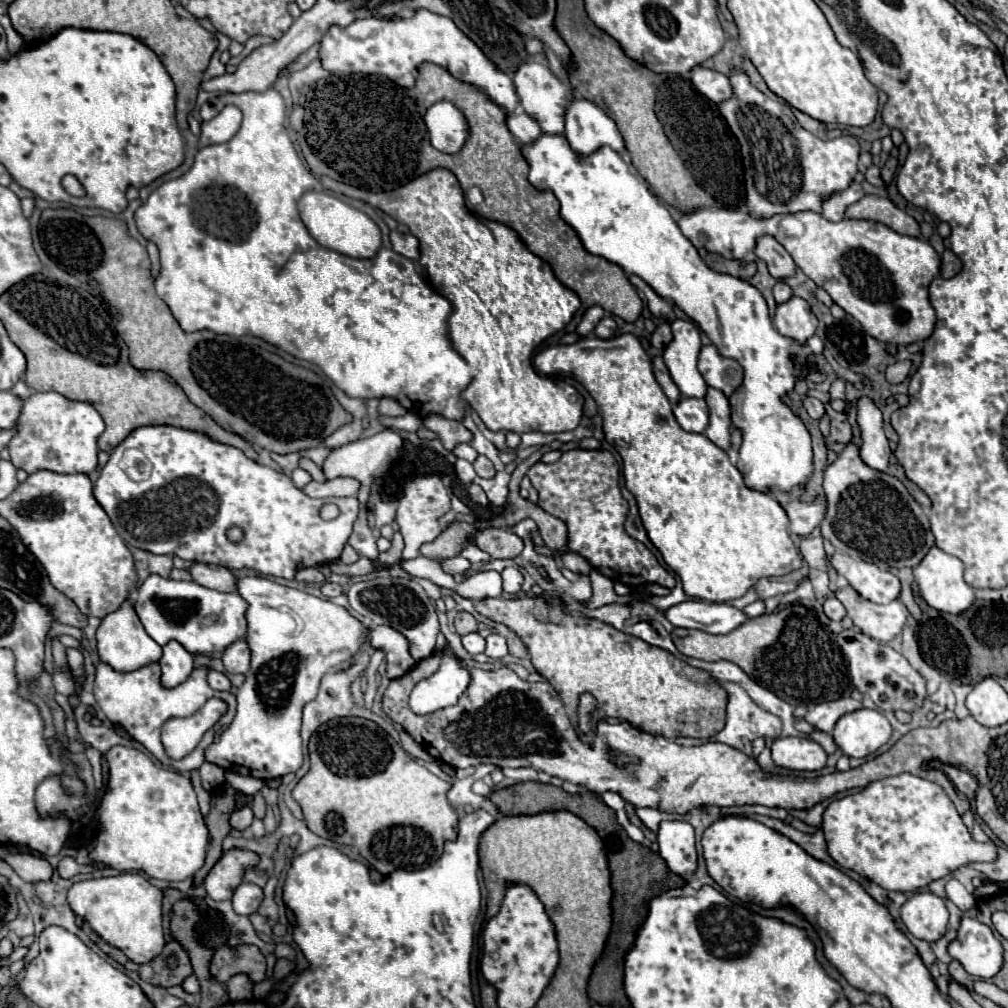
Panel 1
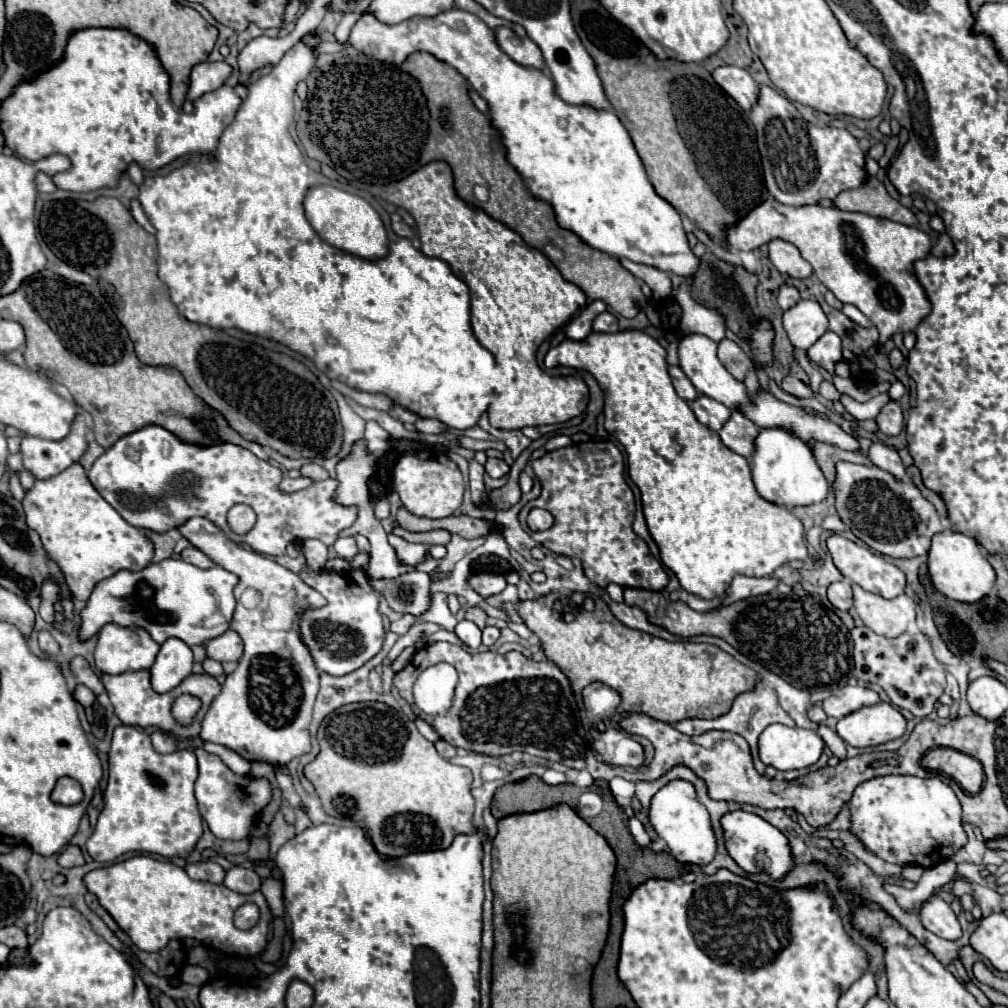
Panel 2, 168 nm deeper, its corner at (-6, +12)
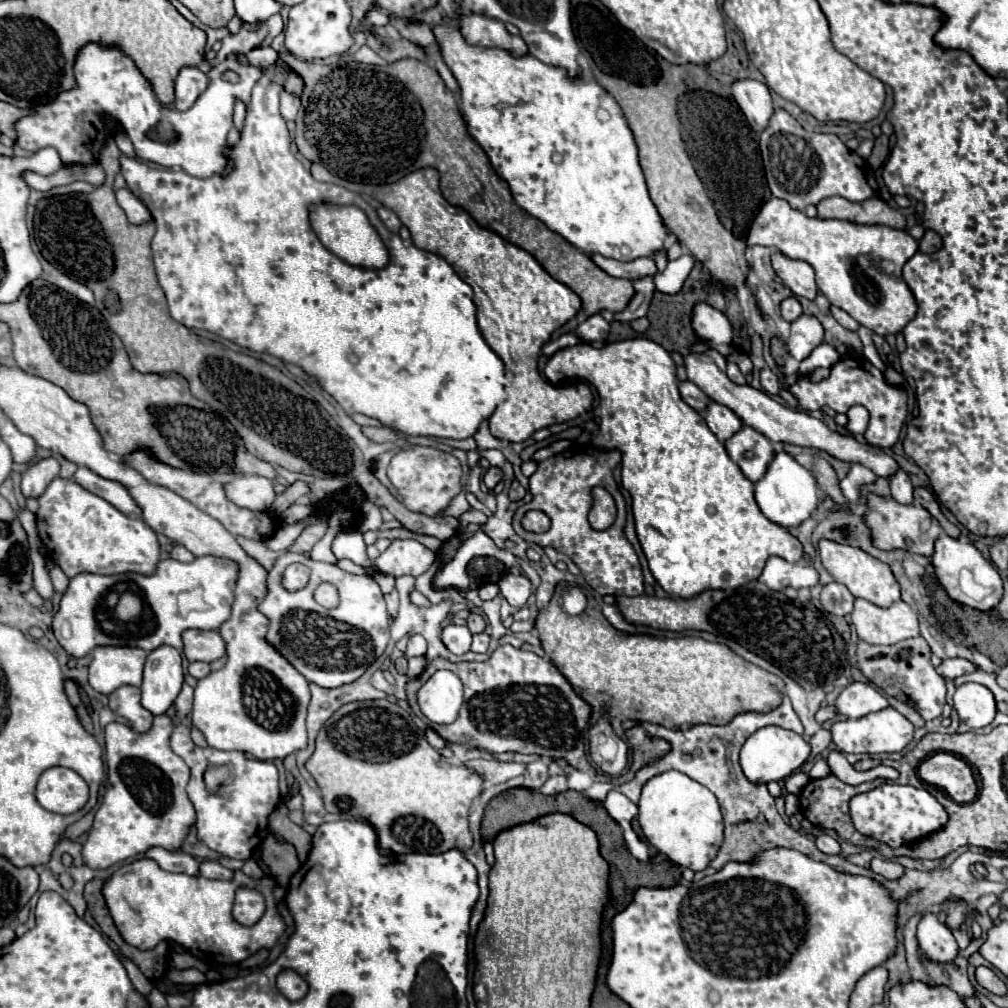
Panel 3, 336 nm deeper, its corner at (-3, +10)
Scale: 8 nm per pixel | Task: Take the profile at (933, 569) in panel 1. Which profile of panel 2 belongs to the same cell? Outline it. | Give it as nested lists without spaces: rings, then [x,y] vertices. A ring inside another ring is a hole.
[[[955,531],[937,533],[931,541],[927,565],[929,565],[931,581],[937,587],[937,591],[941,591],[943,595],[955,601],[967,601],[967,603],[979,601],[991,593],[995,583],[995,569],[991,567],[987,557],[981,555],[977,541],[963,533],[955,533]]]

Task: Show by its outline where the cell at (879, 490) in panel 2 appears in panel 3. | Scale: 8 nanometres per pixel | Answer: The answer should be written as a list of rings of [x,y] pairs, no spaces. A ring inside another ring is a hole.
[[[868,493],[868,497],[866,497],[864,523],[870,529],[872,545],[876,549],[882,549],[882,551],[904,549],[908,553],[916,553],[916,555],[924,555],[924,557],[930,557],[934,553],[934,541],[942,533],[940,523],[924,507],[902,505],[892,497],[884,497],[884,495],[876,495],[876,493]]]

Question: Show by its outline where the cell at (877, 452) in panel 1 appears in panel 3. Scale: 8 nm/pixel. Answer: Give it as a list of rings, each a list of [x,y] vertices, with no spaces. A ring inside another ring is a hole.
[[[896,471],[894,475],[890,475],[888,483],[890,483],[890,495],[898,503],[912,503],[912,489],[914,487],[904,471]]]

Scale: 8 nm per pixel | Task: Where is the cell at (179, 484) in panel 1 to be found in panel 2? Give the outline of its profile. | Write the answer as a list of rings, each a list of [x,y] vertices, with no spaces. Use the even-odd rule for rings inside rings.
[[[147,425],[121,437],[93,463],[87,477],[125,521],[157,533],[175,529],[187,517],[207,517],[233,541],[233,531],[225,517],[233,505],[245,503],[255,511],[257,521],[241,541],[247,541],[251,549],[263,555],[283,555],[289,541],[319,539],[325,545],[333,545],[337,533],[355,521],[355,509],[331,501],[337,485],[335,479],[313,483],[291,495],[279,493],[277,485],[283,473],[267,461],[257,459],[251,451],[231,443],[213,447],[187,445],[157,425]]]

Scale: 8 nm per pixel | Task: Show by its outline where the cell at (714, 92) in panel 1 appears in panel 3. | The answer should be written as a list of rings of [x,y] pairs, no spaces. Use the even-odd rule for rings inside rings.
[[[738,79],[730,85],[730,93],[742,109],[742,113],[746,115],[748,125],[754,131],[762,131],[768,125],[770,115],[774,111],[768,87],[754,79]]]

